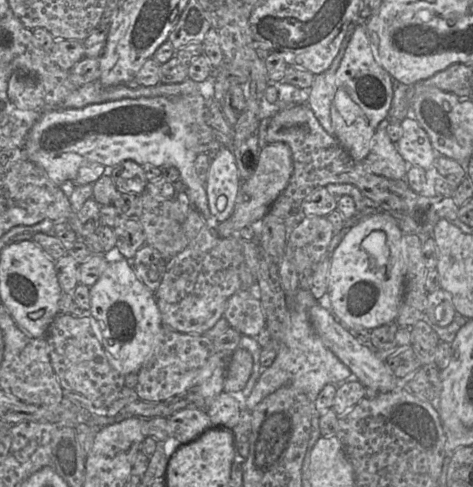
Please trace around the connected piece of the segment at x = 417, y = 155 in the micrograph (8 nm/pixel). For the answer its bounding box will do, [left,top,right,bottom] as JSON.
[396,116,437,171]

